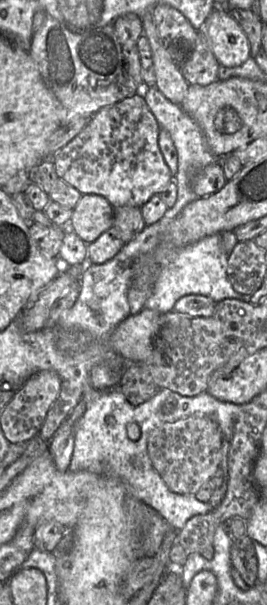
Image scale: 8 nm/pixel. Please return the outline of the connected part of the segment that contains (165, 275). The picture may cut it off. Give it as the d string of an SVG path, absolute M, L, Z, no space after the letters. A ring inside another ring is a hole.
M216 233L177 250L160 268L152 294L144 307L165 314L174 311L174 306L181 297L192 294L209 297L217 303L225 299L248 302L250 297L236 292L228 280L228 255L222 249L222 239L222 233Z

